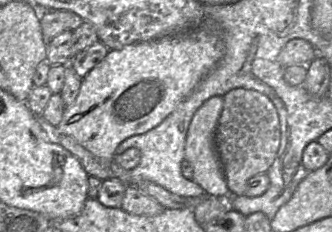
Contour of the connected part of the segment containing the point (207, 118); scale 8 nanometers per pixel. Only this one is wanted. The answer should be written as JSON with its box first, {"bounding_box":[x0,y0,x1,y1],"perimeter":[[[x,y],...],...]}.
{"bounding_box":[185,96,231,200],"perimeter":[[[213,96],[207,99],[195,112],[186,135],[185,159],[193,166],[192,180],[199,184],[207,195],[227,200],[228,197],[231,197],[231,194],[214,141],[214,134],[222,108],[223,96]]]}

